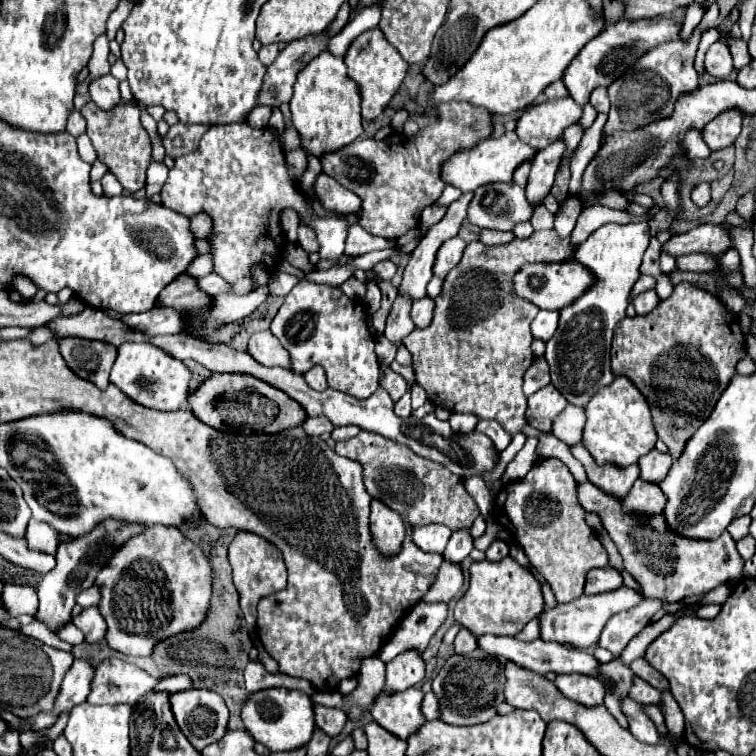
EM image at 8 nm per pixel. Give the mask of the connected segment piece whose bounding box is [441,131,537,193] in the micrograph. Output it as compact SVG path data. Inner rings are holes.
M503 133L501 137L491 137L485 141L479 141L473 149L469 151L459 151L455 153L445 165L443 165L443 181L447 185L455 185L459 187L463 193L473 193L477 187L487 185L487 183L495 183L495 181L511 181L515 169L523 163L523 161L531 161L535 157L537 149L531 149L531 145L519 141L517 133Z

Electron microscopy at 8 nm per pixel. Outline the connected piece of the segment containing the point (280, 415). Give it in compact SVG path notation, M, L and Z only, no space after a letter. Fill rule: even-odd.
M221 373L207 377L189 395L189 405L195 417L205 425L219 431L239 431L239 433L279 433L289 427L297 427L307 417L303 407L297 405L283 391L241 373ZM275 409L275 411L273 411Z

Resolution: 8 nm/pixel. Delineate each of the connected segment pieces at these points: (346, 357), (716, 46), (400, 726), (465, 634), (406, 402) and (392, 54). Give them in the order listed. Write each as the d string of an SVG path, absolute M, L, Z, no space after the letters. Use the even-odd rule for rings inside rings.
M299 281L273 317L271 333L287 349L293 373L305 375L311 367L319 365L325 369L331 389L359 399L367 399L377 391L379 361L375 355L375 337L367 327L365 305L359 299L349 299L339 287Z
M713 43L709 51L705 53L705 71L717 79L727 79L731 75L733 67L733 57L729 53L729 47L725 43Z
M411 687L403 693L377 697L371 705L371 715L385 731L407 741L427 723L425 715L421 713L421 703L423 691Z
M461 629L454 640L454 651L459 655L466 655L477 648L474 635L467 629Z
M406 392L400 399L395 403L395 413L397 416L407 418L411 415L411 393Z
M369 29L361 33L347 49L345 53L345 65L347 65L347 77L359 85L361 93L361 117L367 121L377 119L387 103L393 99L393 95L399 91L405 75L407 75L407 61L399 55L399 51L385 41L381 29Z

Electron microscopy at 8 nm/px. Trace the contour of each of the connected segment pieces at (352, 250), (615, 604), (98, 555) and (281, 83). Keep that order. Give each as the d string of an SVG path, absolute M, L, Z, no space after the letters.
M357 223L351 225L349 229L349 235L347 235L347 243L349 243L349 251L347 255L363 255L363 253L369 253L369 251L375 251L375 249L389 249L393 247L391 241L383 241L383 237L373 237L369 235L367 231L363 231Z
M621 587L615 589L611 593L599 593L599 595L583 595L577 597L575 601L563 603L563 605L555 605L553 609L545 609L539 615L539 627L541 627L541 639L543 641L555 641L555 643L563 643L563 645L573 645L573 647L591 647L597 645L599 641L599 633L603 631L607 619L619 611L631 609L637 603L641 603L643 597L639 593L635 593L629 587Z
M107 519L101 525L97 525L91 533L87 533L83 537L77 537L69 543L59 545L59 553L55 553L55 559L57 559L55 569L45 573L43 579L37 585L39 609L35 613L35 619L45 623L53 633L57 633L63 625L67 625L67 621L71 621L71 611L73 611L73 605L75 605L75 597L83 589L91 587L91 583L95 581L95 575L107 563L107 559L115 553L115 549L119 545L123 545L125 541L129 541L131 537L139 535L143 529L145 529L143 525L129 525L129 523Z
M323 33L291 41L273 61L273 65L267 67L263 89L259 91L259 105L279 107L281 103L289 103L299 69L307 61L315 59L325 49L327 41L329 39Z

